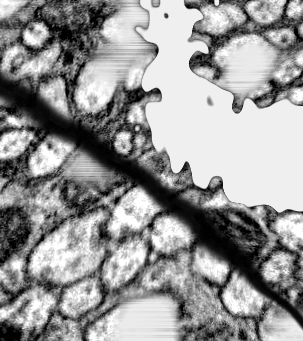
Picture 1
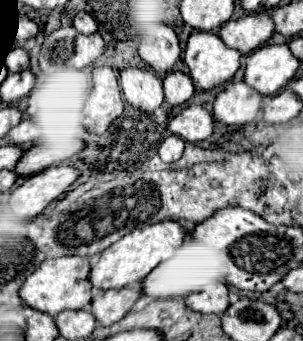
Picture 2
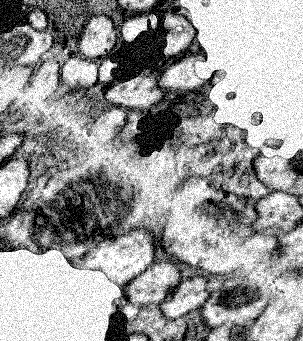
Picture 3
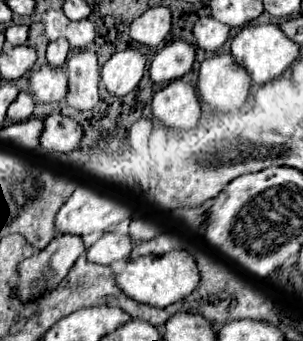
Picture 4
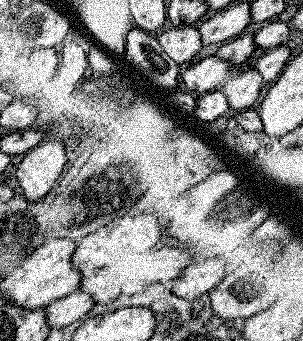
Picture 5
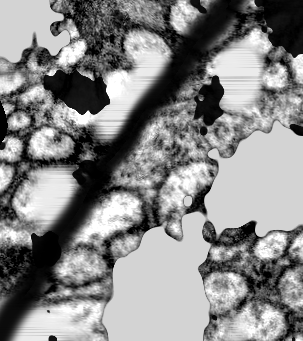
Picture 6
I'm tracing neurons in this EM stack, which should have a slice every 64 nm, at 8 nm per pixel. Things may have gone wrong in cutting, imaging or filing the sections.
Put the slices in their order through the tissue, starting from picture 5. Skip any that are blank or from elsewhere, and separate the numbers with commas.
5, 3, 2, 6, 1, 4

